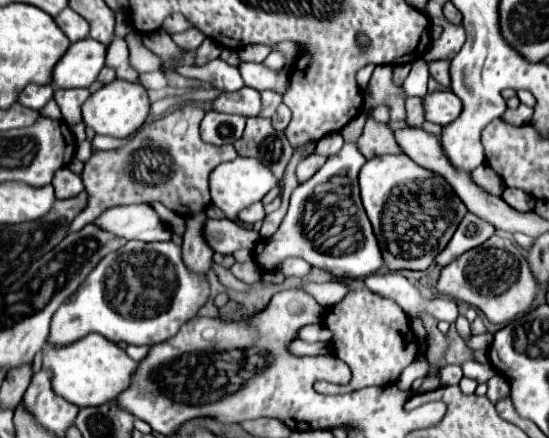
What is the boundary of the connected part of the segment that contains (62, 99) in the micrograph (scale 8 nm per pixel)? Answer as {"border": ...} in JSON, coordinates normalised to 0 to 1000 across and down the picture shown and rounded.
{"border":[[[100,203],[97,226],[104,231],[122,285],[148,281],[148,240],[162,221],[158,203]]]}

